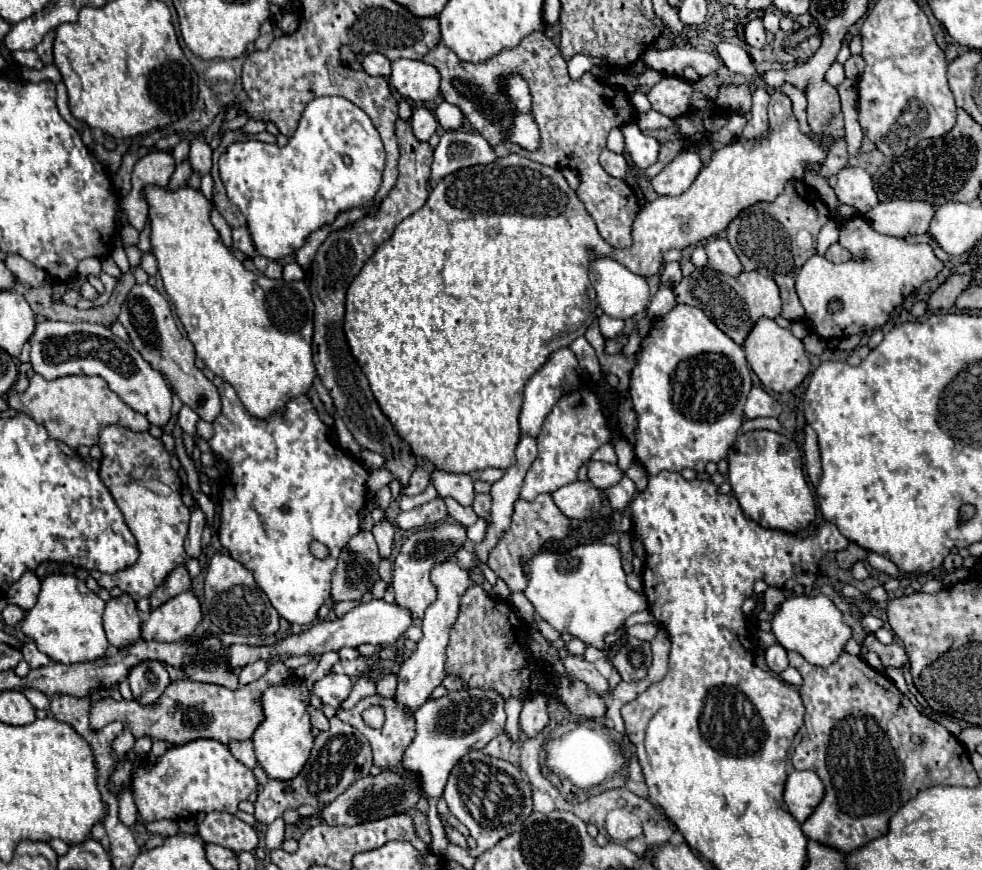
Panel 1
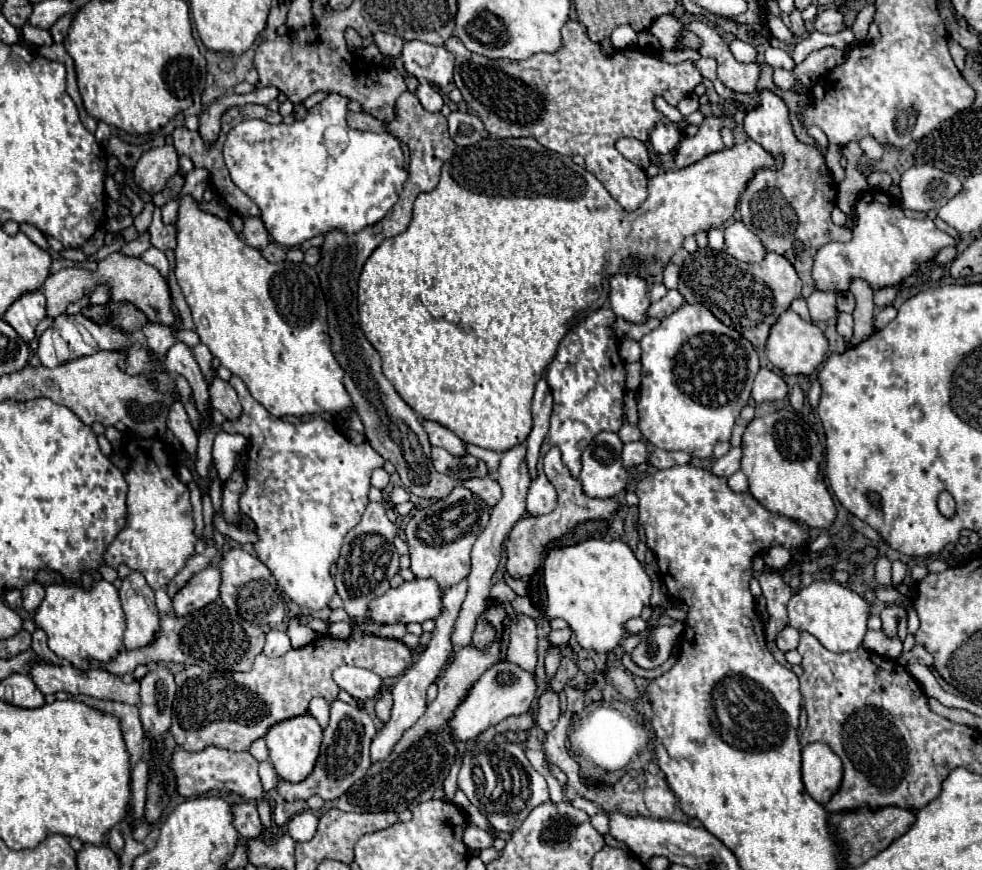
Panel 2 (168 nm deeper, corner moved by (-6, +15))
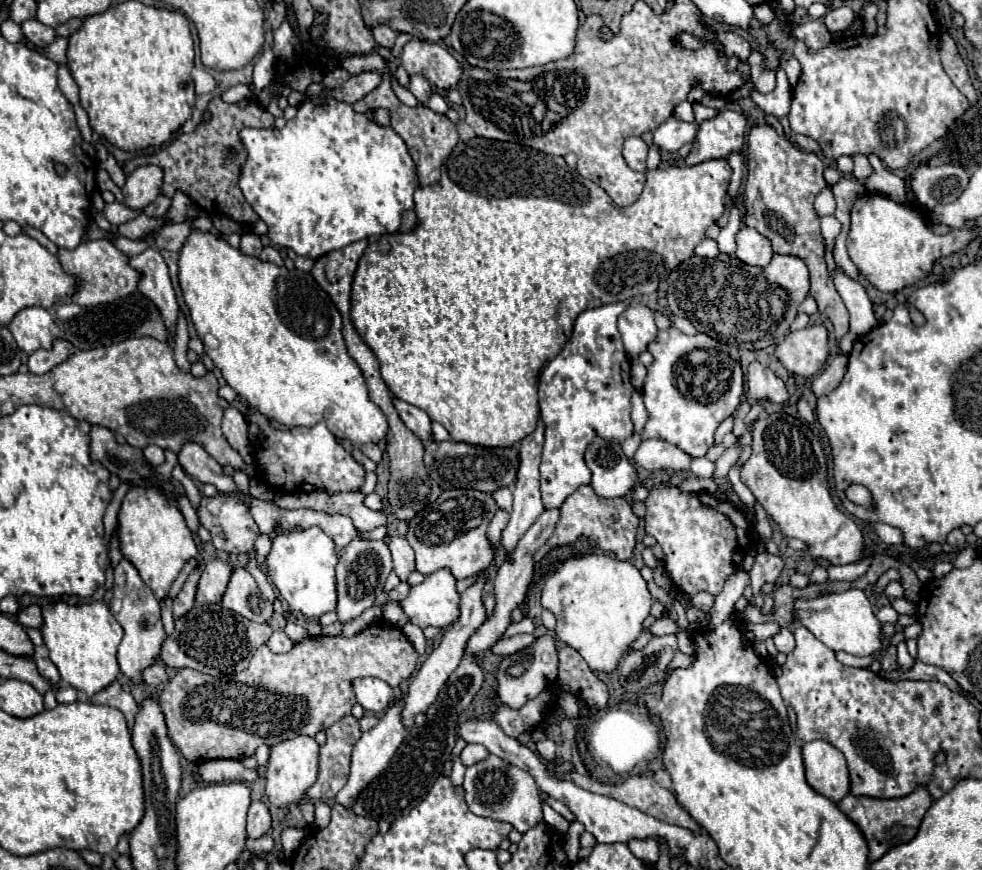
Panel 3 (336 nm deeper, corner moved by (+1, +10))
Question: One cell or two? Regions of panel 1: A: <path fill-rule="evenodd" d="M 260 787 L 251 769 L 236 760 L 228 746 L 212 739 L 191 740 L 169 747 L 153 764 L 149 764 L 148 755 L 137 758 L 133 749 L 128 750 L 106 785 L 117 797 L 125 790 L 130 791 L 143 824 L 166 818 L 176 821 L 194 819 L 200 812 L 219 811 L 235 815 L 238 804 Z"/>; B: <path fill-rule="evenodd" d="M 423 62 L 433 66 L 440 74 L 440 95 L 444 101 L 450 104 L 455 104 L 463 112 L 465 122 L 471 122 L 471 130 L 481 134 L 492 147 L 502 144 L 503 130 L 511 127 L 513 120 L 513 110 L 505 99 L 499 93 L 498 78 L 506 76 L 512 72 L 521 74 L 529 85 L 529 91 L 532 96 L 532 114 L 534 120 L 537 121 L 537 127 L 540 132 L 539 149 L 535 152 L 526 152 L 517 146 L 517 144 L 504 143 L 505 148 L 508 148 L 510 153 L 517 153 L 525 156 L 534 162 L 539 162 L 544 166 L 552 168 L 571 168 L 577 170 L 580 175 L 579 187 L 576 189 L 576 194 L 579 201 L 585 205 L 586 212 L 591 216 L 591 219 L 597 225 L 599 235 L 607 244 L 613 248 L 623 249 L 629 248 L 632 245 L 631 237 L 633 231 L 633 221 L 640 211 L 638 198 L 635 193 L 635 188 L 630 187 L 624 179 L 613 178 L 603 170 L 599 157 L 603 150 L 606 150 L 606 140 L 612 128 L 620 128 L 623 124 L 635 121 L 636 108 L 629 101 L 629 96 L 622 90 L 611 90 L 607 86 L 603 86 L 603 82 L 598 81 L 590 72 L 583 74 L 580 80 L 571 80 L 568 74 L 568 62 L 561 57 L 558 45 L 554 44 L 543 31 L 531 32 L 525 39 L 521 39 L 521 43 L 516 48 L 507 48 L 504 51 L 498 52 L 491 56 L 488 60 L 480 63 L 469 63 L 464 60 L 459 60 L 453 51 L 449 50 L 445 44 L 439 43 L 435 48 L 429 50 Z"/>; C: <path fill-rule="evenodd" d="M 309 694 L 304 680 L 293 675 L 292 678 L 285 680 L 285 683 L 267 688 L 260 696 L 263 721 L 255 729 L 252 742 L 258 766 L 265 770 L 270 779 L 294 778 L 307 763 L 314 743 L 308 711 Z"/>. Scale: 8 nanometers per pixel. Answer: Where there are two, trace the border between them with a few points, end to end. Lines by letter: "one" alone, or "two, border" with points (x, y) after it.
A: one
B: one
C: one

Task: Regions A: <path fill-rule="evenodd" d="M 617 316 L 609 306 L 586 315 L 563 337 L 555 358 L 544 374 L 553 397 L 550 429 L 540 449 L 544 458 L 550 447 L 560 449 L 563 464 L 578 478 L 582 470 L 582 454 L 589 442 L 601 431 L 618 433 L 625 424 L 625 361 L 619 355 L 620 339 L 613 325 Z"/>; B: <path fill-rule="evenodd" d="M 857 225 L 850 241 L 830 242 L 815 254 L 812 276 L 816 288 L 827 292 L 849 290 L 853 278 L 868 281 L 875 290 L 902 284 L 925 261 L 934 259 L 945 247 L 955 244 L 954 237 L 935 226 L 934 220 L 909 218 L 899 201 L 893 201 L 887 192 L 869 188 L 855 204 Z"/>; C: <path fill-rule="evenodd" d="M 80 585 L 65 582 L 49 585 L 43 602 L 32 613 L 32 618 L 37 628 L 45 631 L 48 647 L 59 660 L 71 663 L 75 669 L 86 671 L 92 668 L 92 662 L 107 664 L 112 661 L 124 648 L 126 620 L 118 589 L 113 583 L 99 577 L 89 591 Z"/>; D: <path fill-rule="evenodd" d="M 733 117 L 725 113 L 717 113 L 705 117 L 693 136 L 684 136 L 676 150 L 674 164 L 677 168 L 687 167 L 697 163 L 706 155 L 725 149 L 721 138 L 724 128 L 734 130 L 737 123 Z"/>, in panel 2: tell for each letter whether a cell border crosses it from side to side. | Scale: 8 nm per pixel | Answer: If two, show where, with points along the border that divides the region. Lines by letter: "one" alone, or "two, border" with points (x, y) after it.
A: one
B: one
C: one
D: one

